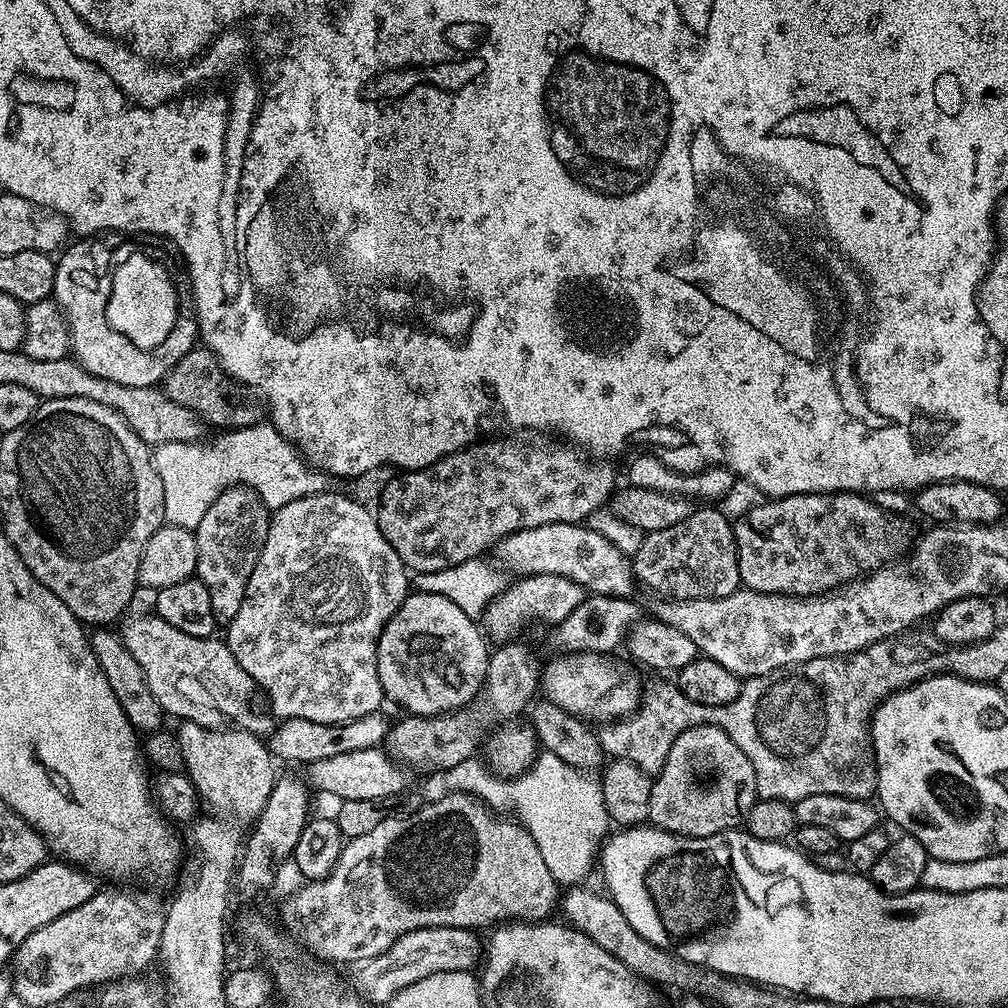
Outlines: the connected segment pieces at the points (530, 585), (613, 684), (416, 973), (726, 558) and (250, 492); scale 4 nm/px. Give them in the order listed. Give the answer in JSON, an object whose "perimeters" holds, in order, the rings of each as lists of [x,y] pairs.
{"perimeters":[[[[558,574],[521,576],[488,603],[482,617],[482,631],[496,646],[515,641],[519,637],[516,635],[535,620],[541,620],[545,626],[561,624],[566,614],[574,614],[574,610],[578,610],[585,595],[586,589],[581,584]]],[[[603,652],[564,654],[542,668],[542,696],[571,716],[585,722],[615,722],[640,707],[642,683],[624,664]]],[[[434,926],[433,928],[419,928],[410,934],[404,934],[378,958],[363,961],[355,969],[355,991],[369,1005],[391,1005],[392,999],[406,986],[418,982],[422,978],[430,978],[434,974],[447,972],[472,972],[482,960],[482,940],[471,928],[455,928],[454,926]]],[[[697,507],[690,518],[682,518],[678,526],[647,533],[631,562],[635,579],[657,592],[655,595],[660,598],[726,598],[741,587],[734,524],[716,508]]],[[[225,488],[214,500],[202,522],[194,529],[198,542],[198,566],[195,579],[210,590],[210,606],[214,606],[217,625],[227,626],[242,607],[246,582],[254,574],[262,546],[268,537],[270,510],[252,488]]]]}

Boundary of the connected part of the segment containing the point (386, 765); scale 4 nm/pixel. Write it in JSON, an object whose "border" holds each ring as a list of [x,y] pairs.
{"border":[[[383,747],[354,750],[350,754],[337,754],[335,758],[322,758],[307,765],[306,780],[313,789],[337,796],[337,801],[381,800],[405,791],[405,769],[388,755]]]}

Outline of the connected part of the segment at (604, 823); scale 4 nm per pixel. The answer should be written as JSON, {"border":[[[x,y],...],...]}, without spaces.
{"border":[[[541,751],[531,768],[520,776],[497,776],[483,759],[471,756],[443,773],[448,792],[467,792],[497,814],[511,814],[538,842],[546,870],[561,886],[580,886],[597,867],[601,847],[609,835],[610,821],[595,775],[566,766],[562,758]]]}

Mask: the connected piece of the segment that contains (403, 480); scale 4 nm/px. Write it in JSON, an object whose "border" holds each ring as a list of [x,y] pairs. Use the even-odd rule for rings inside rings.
{"border":[[[508,434],[508,437],[505,440],[496,440],[493,444],[484,444],[488,442],[477,442],[474,444],[469,444],[468,447],[463,448],[461,452],[452,452],[448,456],[443,456],[438,462],[434,462],[430,466],[426,466],[425,468],[414,468],[411,470],[401,471],[399,474],[396,474],[396,477],[393,478],[392,481],[389,482],[388,485],[385,486],[384,489],[380,492],[380,509],[375,509],[374,515],[378,523],[380,523],[380,529],[382,530],[382,534],[386,538],[386,542],[390,542],[390,546],[394,546],[394,550],[398,554],[398,558],[402,558],[402,562],[404,563],[404,567],[411,570],[413,573],[417,572],[433,572],[434,570],[446,570],[450,566],[458,566],[462,562],[466,562],[467,560],[474,560],[485,555],[484,552],[487,550],[495,549],[496,544],[500,540],[505,540],[510,534],[514,534],[520,530],[530,530],[531,528],[537,528],[538,526],[546,526],[547,524],[578,524],[584,521],[587,521],[588,517],[593,516],[595,512],[601,511],[609,503],[610,497],[617,491],[618,483],[616,484],[616,472],[611,468],[611,463],[605,462],[600,458],[589,458],[587,455],[582,454],[581,449],[579,447],[573,446],[568,442],[560,442],[564,444],[547,444],[544,440],[535,440],[535,435],[532,434]]]}

